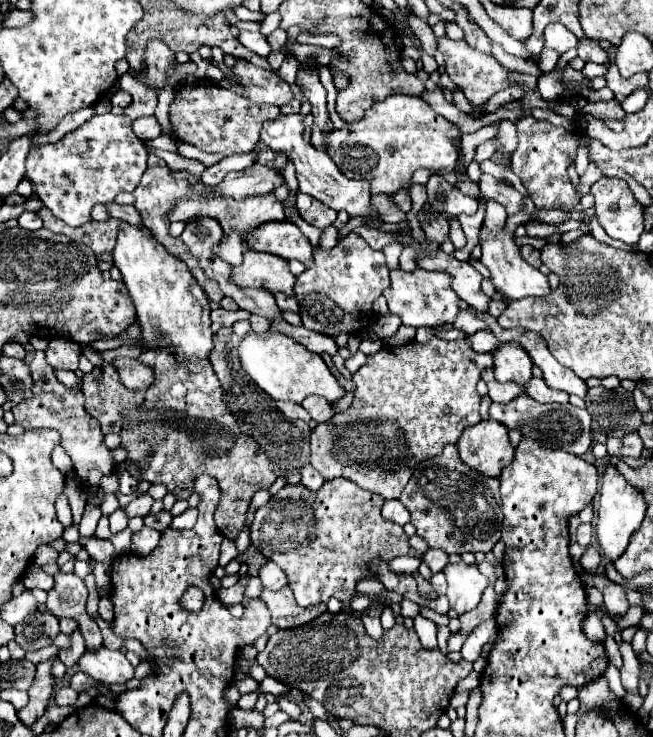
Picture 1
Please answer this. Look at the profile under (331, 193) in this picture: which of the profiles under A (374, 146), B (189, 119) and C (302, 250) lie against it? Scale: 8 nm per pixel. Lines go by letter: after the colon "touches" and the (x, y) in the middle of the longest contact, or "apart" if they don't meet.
A: touches (348, 176)
B: touches (263, 123)
C: apart

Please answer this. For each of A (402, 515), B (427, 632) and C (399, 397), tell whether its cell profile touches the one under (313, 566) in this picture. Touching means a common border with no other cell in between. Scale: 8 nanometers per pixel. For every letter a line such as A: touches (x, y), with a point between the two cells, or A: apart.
A: touches (387, 519)
B: apart
C: touches (357, 486)

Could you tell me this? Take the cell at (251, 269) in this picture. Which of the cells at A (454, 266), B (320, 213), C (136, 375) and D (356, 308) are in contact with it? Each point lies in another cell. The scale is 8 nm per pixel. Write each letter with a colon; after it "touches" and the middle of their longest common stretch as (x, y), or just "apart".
A: apart
B: apart
C: apart
D: touches (293, 287)

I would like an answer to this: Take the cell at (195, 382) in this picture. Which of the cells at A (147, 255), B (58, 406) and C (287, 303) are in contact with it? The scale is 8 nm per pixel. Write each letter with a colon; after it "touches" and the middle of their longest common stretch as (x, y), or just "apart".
A: touches (175, 357)
B: touches (89, 413)
C: apart

